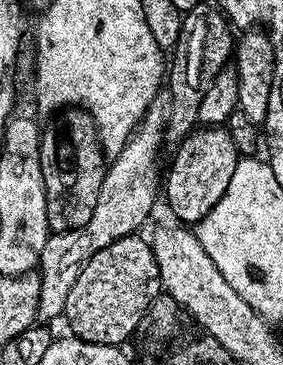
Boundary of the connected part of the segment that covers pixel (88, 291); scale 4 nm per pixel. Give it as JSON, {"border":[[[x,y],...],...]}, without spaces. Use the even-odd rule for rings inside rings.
{"border":[[[139,234],[127,235],[124,239],[115,239],[110,245],[106,245],[106,249],[102,249],[98,253],[94,253],[94,257],[90,257],[84,267],[78,273],[78,281],[74,281],[74,289],[70,289],[70,297],[66,297],[66,305],[64,306],[63,318],[68,319],[68,327],[73,336],[77,339],[84,339],[87,343],[111,343],[113,345],[124,345],[124,342],[135,333],[141,330],[142,324],[145,322],[150,305],[156,300],[156,296],[161,294],[160,274],[158,273],[158,265],[156,259],[152,255],[152,244],[147,238],[140,239]]]}

